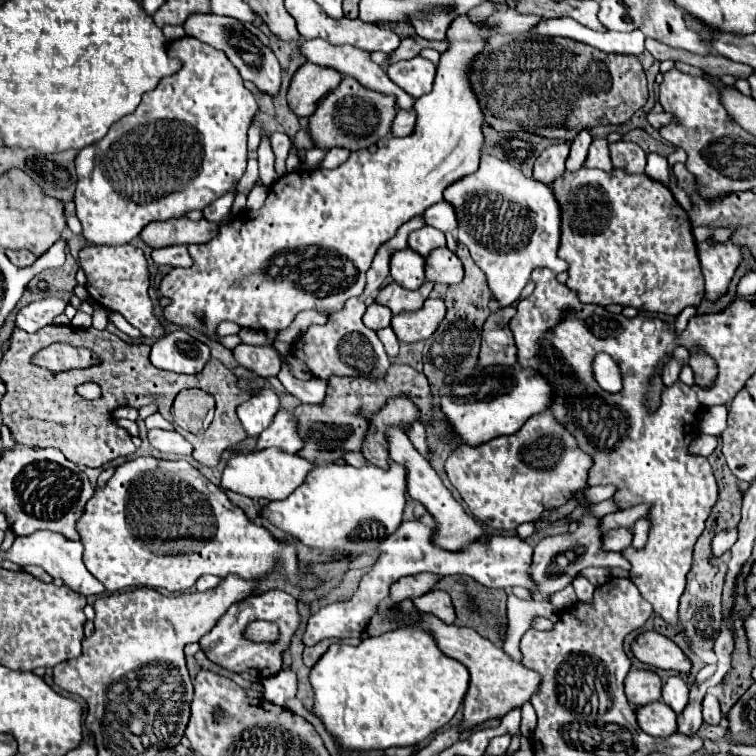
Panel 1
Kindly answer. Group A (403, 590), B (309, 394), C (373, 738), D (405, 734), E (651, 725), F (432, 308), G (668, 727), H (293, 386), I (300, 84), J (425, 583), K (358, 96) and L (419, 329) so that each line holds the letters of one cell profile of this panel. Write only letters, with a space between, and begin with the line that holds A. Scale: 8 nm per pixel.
A J
B H
C D
E G
F L
I
K

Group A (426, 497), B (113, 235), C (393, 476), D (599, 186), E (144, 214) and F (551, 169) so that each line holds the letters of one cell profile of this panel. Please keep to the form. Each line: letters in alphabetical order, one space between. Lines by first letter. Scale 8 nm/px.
A
B E
C
D
F

